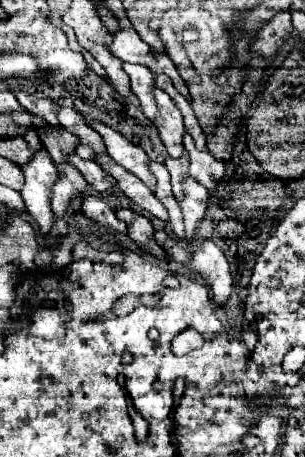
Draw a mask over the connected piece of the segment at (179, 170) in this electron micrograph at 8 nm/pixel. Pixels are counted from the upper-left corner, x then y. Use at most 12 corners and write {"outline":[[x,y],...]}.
{"outline":[[188,158],[166,160],[172,190],[182,200],[182,182],[188,176]]}

